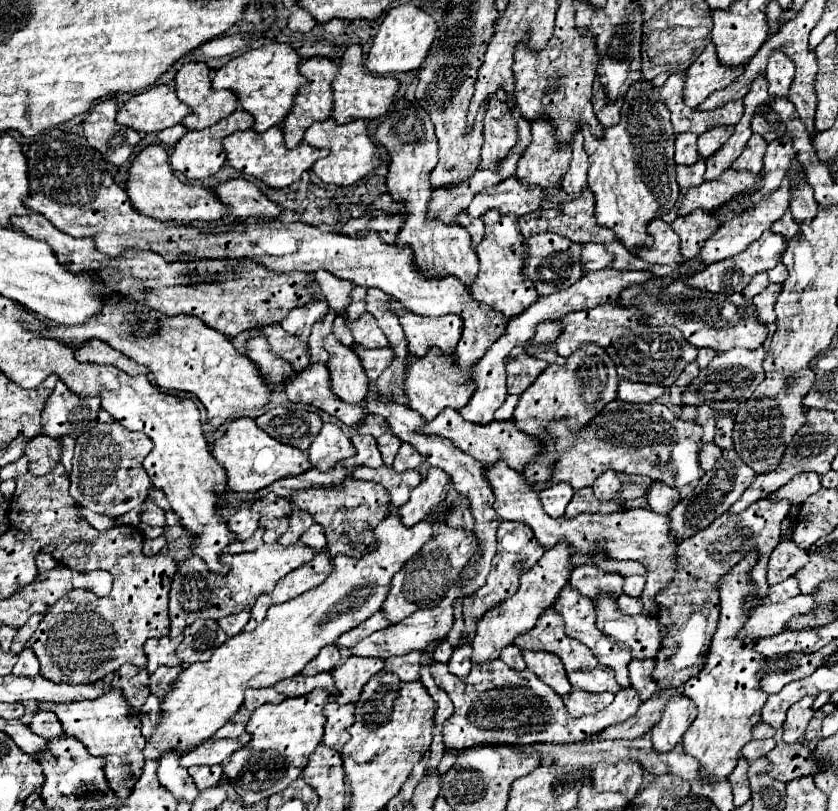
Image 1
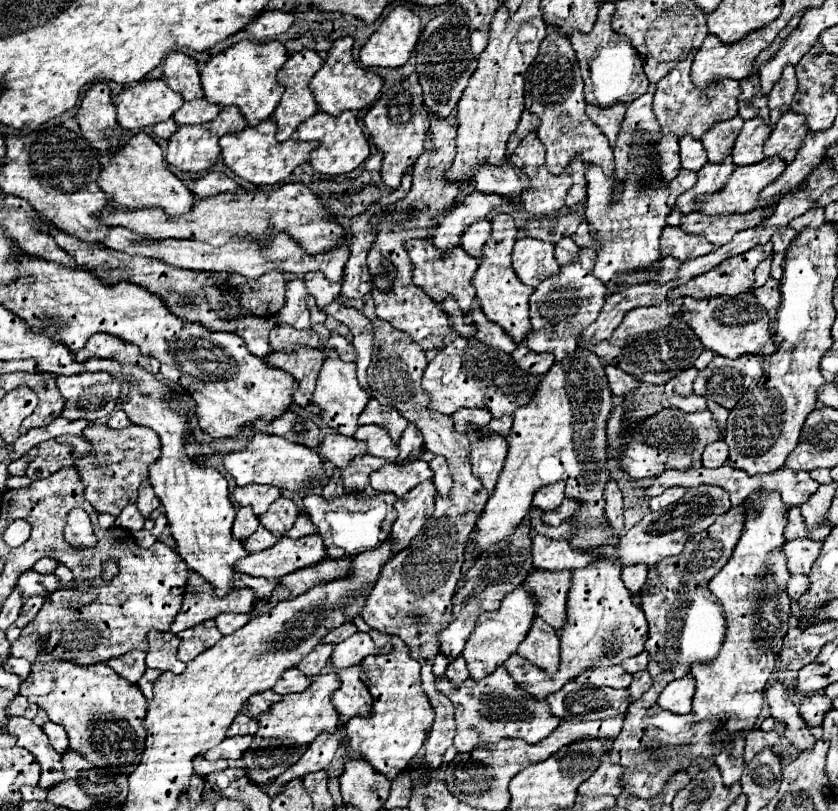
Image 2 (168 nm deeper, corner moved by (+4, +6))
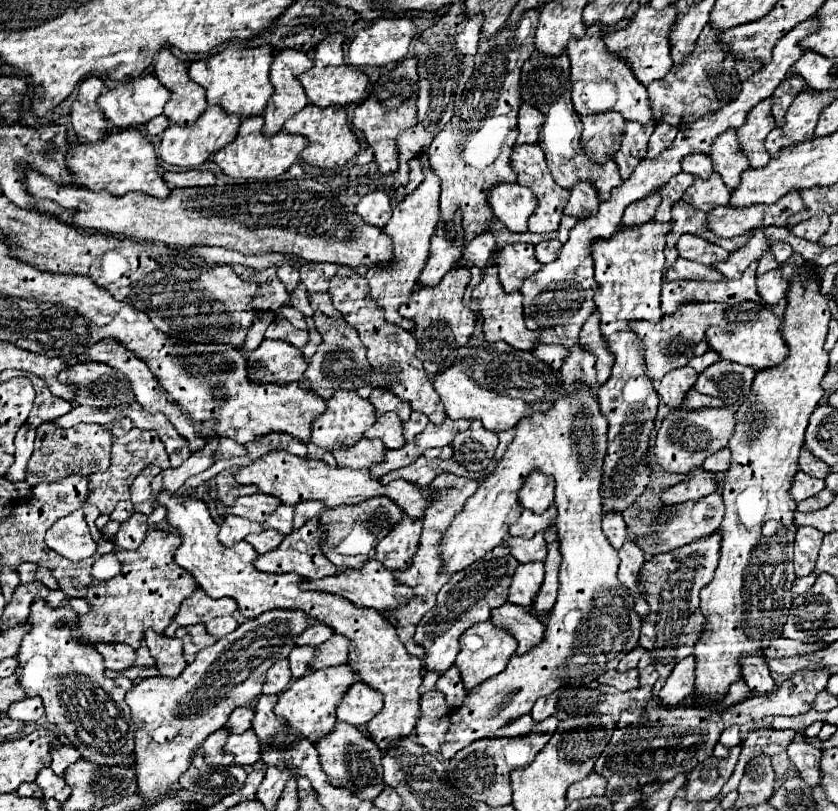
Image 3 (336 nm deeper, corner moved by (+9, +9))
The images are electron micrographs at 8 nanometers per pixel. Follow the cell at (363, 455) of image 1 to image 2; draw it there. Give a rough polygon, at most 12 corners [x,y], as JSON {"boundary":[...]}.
{"boundary":[[360,426],[366,454],[396,460],[396,444],[380,426]]}

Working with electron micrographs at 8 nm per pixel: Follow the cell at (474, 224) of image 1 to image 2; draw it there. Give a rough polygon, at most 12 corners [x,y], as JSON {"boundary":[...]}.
{"boundary":[[486,218],[470,224],[460,238],[470,256],[480,256],[490,238]]}

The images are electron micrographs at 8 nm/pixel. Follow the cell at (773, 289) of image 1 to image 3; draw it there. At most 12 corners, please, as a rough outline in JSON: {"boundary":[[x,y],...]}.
{"boundary":[[781,269],[757,277],[763,303],[775,305],[787,295]]}

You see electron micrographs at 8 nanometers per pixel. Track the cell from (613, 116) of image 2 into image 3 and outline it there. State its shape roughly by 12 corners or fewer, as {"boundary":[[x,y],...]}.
{"boundary":[[617,111],[587,115],[581,147],[595,163],[615,157],[625,133]]}

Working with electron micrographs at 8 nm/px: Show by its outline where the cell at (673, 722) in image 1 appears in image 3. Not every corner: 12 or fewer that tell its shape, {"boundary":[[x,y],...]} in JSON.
{"boundary":[[695,657],[675,665],[661,687],[665,705],[677,705],[695,687]]}

